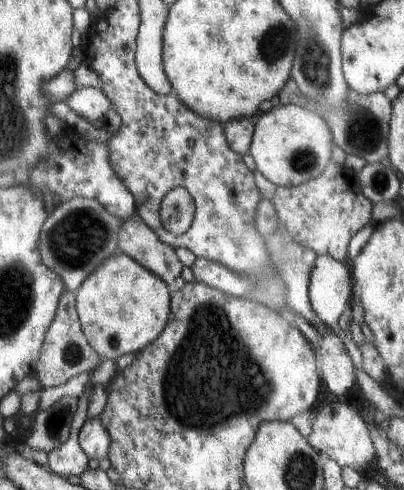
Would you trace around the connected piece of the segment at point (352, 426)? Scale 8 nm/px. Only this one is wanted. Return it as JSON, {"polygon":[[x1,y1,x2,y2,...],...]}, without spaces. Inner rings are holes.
{"polygon":[[344,399,318,408,317,417,312,421,310,431,305,433,305,436,306,440,318,452,326,452,341,467,355,468,363,472,368,467,378,466,376,451,373,440,370,439,368,427,366,427,360,413]]}

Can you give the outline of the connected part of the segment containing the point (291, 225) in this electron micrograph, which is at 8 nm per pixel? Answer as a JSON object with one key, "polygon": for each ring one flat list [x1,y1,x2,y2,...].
{"polygon":[[331,160,315,179,310,179,300,186,277,187,272,202,277,210,280,224,297,243,314,250,317,255,336,259,350,270,352,264,347,257,348,244,358,230,362,230,372,222,372,208,374,208,373,202,356,188,356,173,353,170]]}

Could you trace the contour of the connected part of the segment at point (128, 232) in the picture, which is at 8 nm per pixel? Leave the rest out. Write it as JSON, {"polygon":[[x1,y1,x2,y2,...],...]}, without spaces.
{"polygon":[[138,213,122,223,117,248,118,252,132,257,153,275,159,276,169,288,184,268,175,248,163,243]]}

